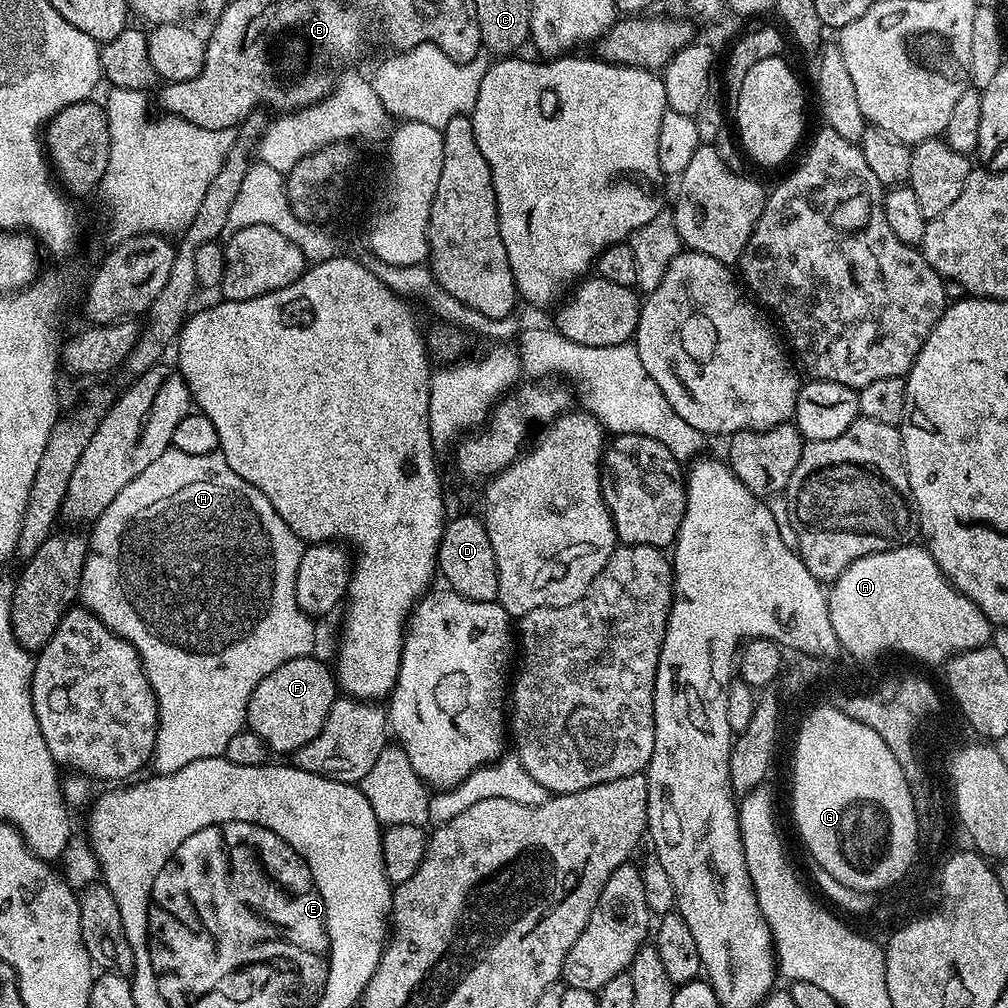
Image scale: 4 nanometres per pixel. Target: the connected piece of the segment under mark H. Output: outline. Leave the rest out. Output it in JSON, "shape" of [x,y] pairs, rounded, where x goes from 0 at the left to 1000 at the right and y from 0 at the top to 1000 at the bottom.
{"shape":[[[168,443],[160,452],[153,454],[133,478],[121,482],[121,490],[105,502],[105,506],[90,521],[87,532],[87,553],[81,565],[78,598],[87,603],[113,629],[120,631],[125,637],[137,645],[139,656],[143,662],[145,673],[155,689],[157,699],[157,720],[155,721],[155,739],[151,745],[150,761],[158,769],[181,764],[181,760],[188,760],[188,756],[200,752],[221,750],[224,739],[232,728],[243,725],[246,712],[248,688],[252,688],[252,681],[264,673],[276,661],[288,657],[292,653],[311,650],[310,642],[313,639],[313,623],[311,616],[296,601],[296,593],[292,589],[292,577],[296,573],[296,558],[300,558],[303,537],[297,536],[276,514],[276,506],[268,502],[266,495],[252,482],[248,482],[224,458],[218,447],[208,450],[181,450],[181,446]]]}

